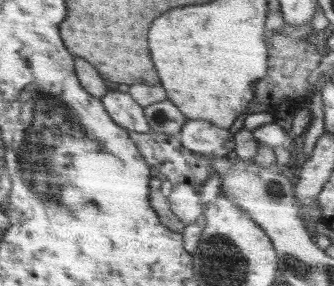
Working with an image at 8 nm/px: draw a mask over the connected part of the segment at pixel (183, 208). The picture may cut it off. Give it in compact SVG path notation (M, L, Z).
M190 184L173 186L172 192L167 196L170 209L184 225L194 224L202 214L199 191Z

